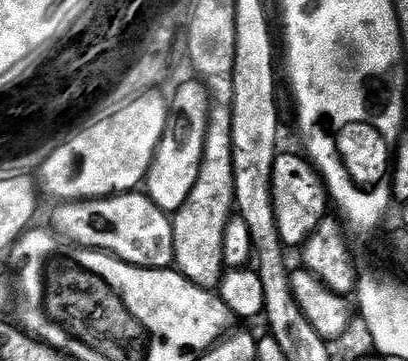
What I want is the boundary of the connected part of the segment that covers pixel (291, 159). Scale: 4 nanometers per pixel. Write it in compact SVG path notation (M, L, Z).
M277 153L276 163L272 169L274 216L278 224L280 239L288 248L303 247L330 210L330 199L324 179L320 177L320 171L308 161L307 157L297 154Z

